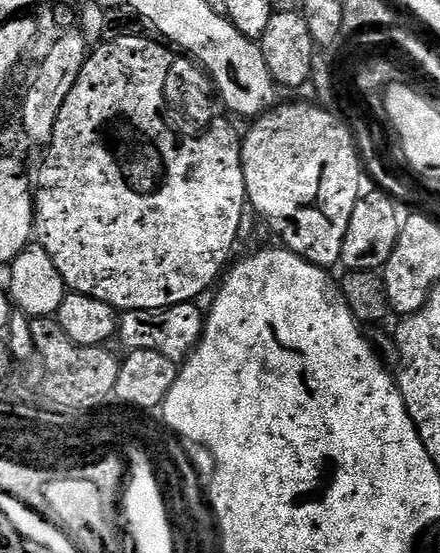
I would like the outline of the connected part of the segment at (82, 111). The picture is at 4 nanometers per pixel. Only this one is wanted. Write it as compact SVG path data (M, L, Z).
M123 35L120 39L110 39L99 44L88 54L85 65L77 77L77 85L73 85L69 97L65 97L65 105L61 105L61 113L57 113L57 125L53 129L50 143L46 144L47 156L43 159L43 168L39 171L39 183L37 179L37 186L33 191L35 200L33 235L38 246L44 247L49 257L53 257L57 273L61 273L64 283L74 294L88 295L97 301L105 301L120 313L137 309L160 311L166 307L198 300L200 298L198 295L205 294L207 290L210 292L224 274L228 266L227 258L230 257L231 250L239 239L239 230L243 227L243 210L248 210L249 207L241 161L243 145L240 132L235 132L234 125L222 117L212 122L205 135L179 142L165 114L167 105L164 91L167 89L173 55L166 51L168 48L162 42L154 43L143 35Z

